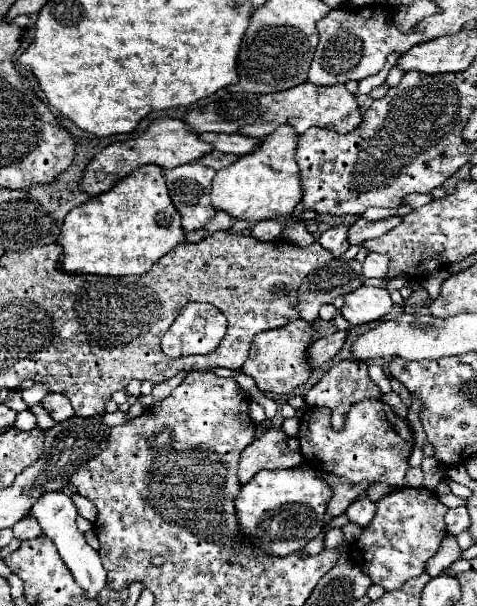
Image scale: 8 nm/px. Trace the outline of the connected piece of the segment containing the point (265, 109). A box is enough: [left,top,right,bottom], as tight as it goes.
[240,83,362,139]

